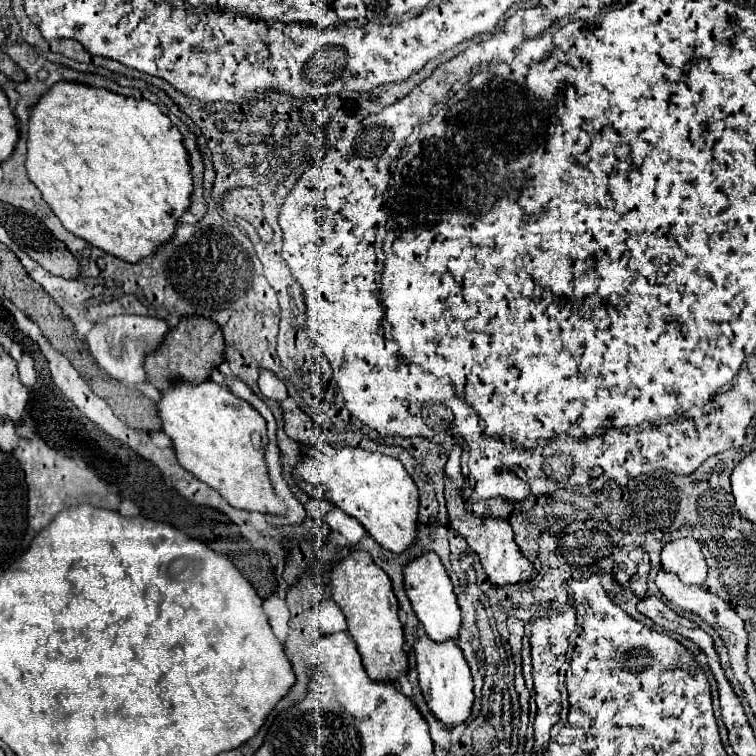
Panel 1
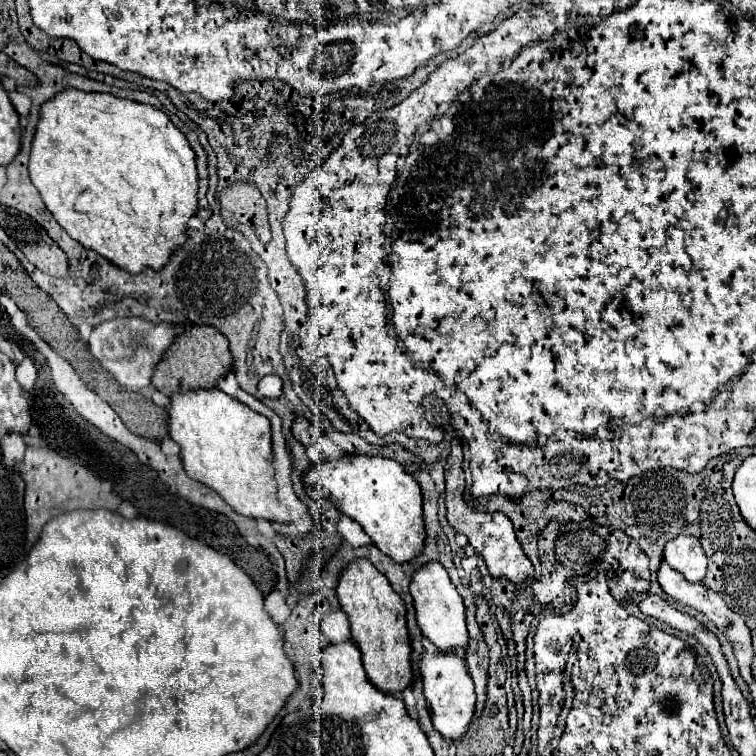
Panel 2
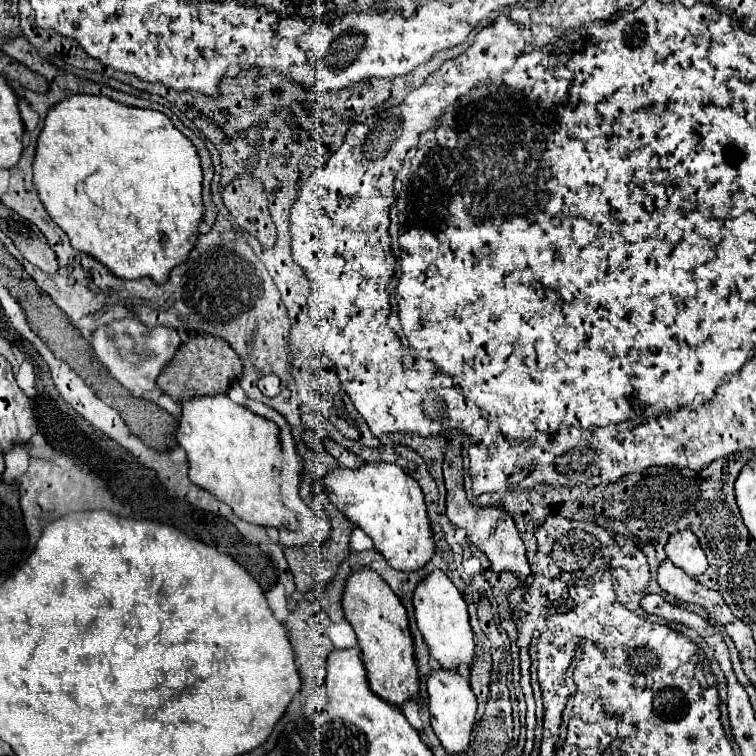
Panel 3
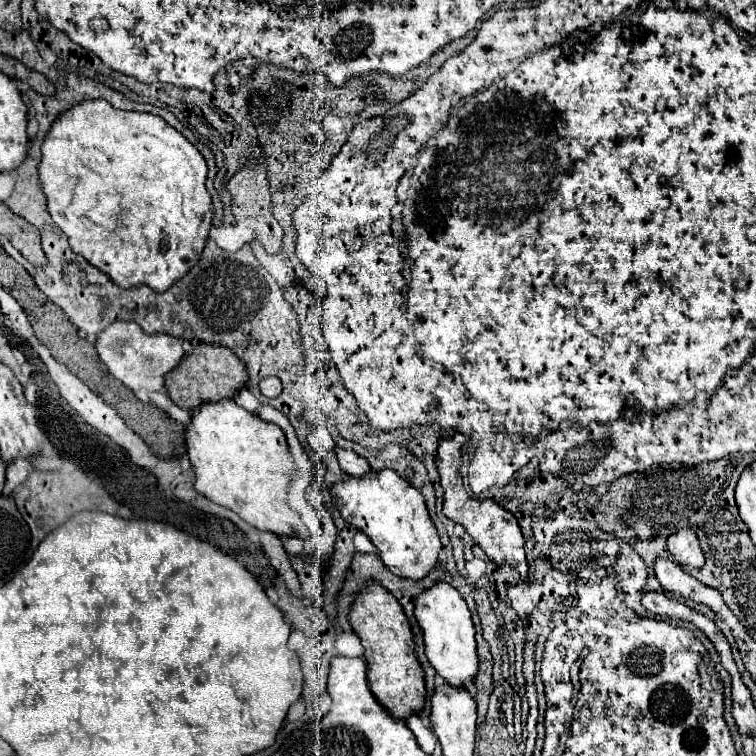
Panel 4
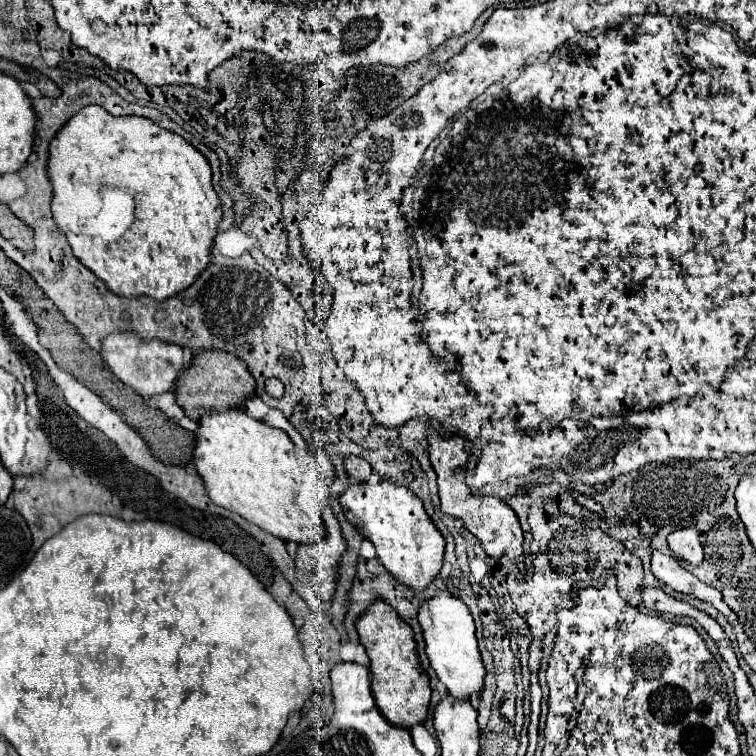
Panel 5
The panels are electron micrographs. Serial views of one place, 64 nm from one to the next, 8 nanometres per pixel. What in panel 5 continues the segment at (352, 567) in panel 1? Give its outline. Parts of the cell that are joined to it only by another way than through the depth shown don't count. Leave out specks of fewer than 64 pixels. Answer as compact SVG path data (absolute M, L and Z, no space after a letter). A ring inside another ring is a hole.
M378 600L376 604L372 604L372 608L368 608L368 616L362 616L356 622L356 630L360 634L362 646L366 648L366 654L372 660L370 662L372 692L382 716L390 724L406 730L424 724L430 708L432 688L430 688L430 678L426 670L420 666L416 656L416 642L412 628L408 628L408 624L404 624L400 616L396 616L396 612L388 608L388 604Z

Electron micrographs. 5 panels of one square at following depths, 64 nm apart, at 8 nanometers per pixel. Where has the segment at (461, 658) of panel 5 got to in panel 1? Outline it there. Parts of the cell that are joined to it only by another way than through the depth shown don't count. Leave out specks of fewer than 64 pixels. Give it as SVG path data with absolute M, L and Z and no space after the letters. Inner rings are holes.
M428 552L408 566L404 566L404 586L408 592L408 598L412 602L412 608L418 616L418 622L426 630L426 634L434 642L448 642L460 638L460 626L462 626L462 612L456 600L456 594L452 590L452 582L440 562L440 558L434 552Z

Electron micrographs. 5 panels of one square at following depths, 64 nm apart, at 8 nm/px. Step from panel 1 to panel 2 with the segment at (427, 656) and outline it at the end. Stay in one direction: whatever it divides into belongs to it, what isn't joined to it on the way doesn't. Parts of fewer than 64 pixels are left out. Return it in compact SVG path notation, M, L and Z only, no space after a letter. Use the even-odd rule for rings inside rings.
M424 652L420 660L420 672L422 672L424 694L428 700L428 710L430 710L434 728L448 742L462 740L462 736L468 732L468 724L474 716L474 704L476 704L474 684L464 660L458 658L454 652L448 652L448 654Z

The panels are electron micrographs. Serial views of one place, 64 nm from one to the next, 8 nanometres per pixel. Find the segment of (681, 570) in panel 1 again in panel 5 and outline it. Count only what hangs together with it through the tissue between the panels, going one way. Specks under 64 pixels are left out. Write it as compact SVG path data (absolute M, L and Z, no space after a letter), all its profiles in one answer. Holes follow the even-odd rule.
M682 528L668 534L668 548L674 552L676 558L688 562L688 564L700 564L702 562L702 544L700 544L700 532L696 528Z

